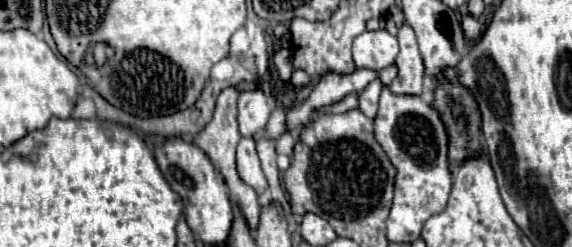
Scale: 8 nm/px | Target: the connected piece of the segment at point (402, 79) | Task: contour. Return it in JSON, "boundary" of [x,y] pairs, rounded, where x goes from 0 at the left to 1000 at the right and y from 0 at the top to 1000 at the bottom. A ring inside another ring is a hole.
{"boundary":[[[705,89],[698,113],[698,227],[694,227],[694,267],[698,267],[698,300],[694,316],[680,340],[680,364],[687,381],[698,389],[733,389],[740,364],[740,300],[743,300],[743,267],[740,267],[740,235],[733,219],[733,186],[729,186],[729,154],[722,113]]]}

